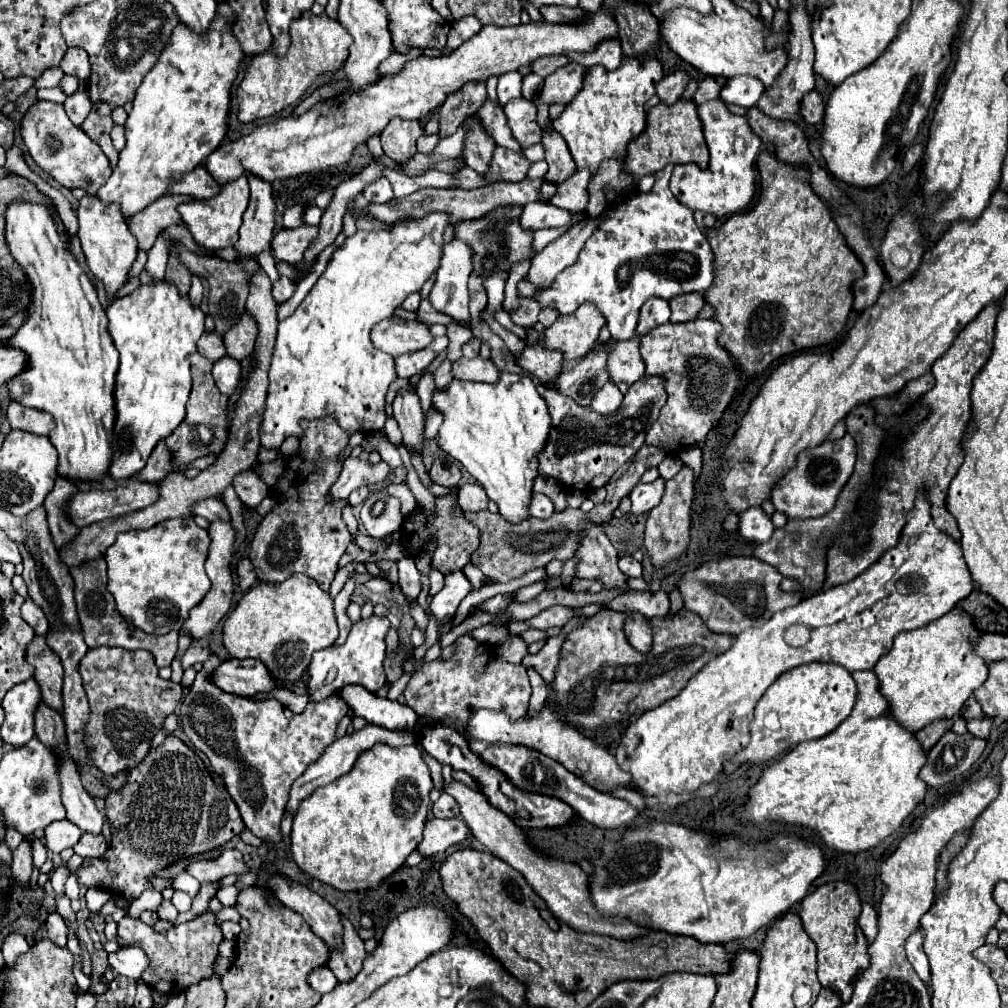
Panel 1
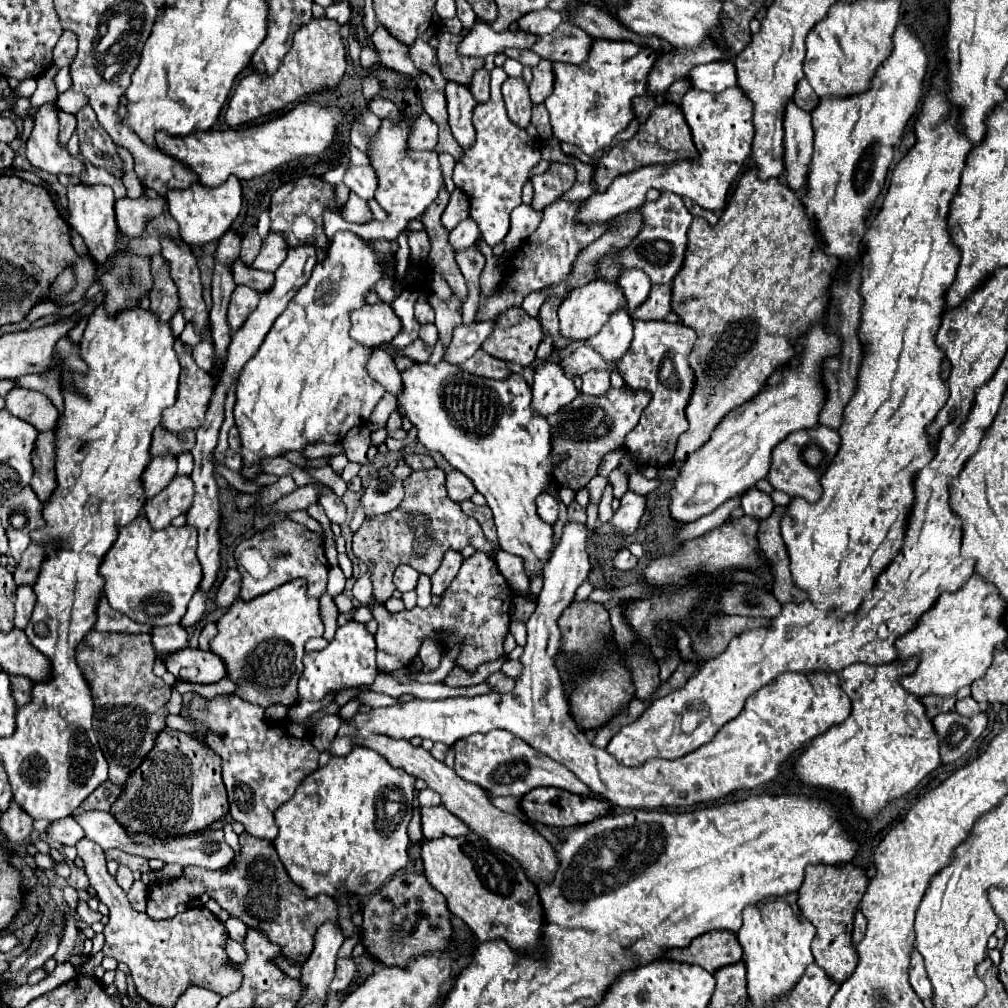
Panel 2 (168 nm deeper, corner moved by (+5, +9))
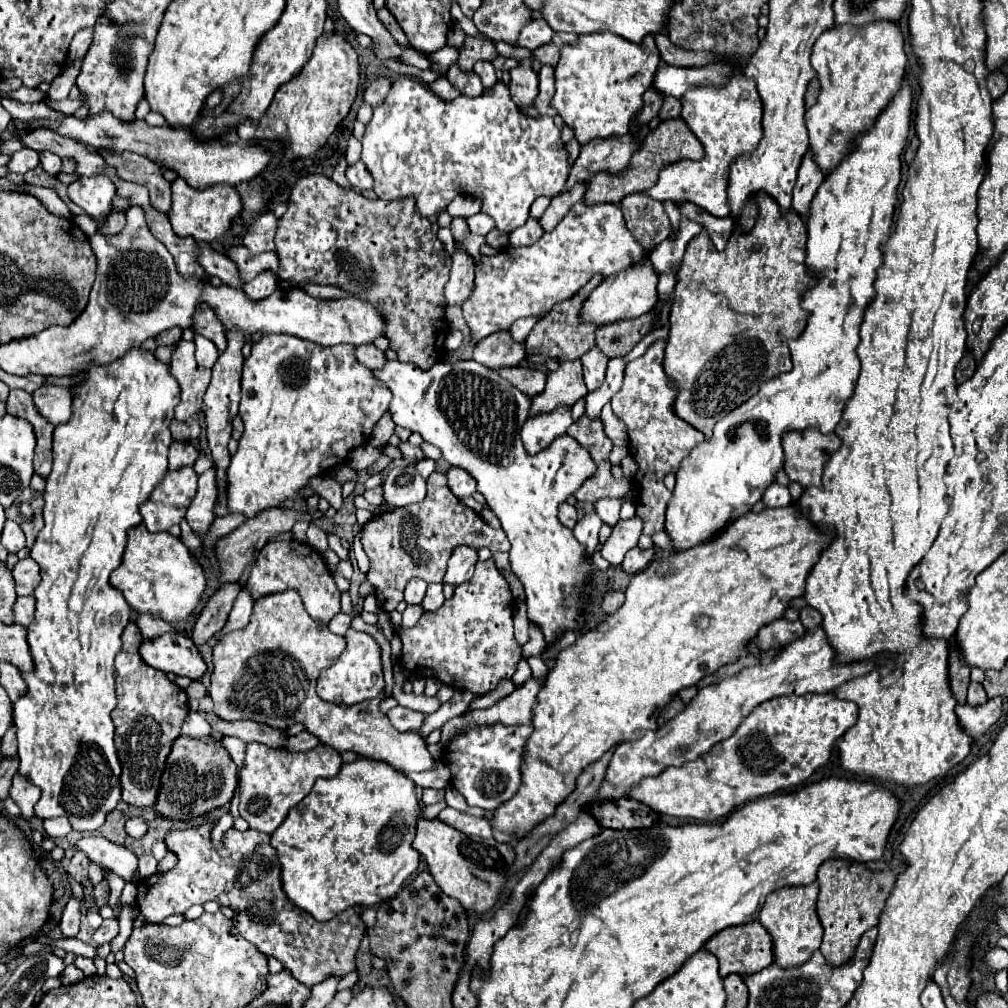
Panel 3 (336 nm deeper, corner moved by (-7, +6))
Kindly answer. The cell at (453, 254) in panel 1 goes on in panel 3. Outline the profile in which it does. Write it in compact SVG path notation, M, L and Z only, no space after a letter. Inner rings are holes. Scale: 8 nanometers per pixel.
M477 213L477 215L471 215L469 219L467 219L467 223L469 223L469 229L471 229L471 233L475 233L475 235L481 235L481 237L485 237L493 227L495 227L495 223L493 223L493 219L491 217L487 217L485 213Z

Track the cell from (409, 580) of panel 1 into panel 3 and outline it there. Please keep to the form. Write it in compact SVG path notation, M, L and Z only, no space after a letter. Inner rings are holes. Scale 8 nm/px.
M411 579L409 583L407 583L407 587L405 587L405 601L409 603L409 605L413 605L413 603L421 603L423 601L423 597L425 597L425 589L427 589L427 583L423 581L423 579Z

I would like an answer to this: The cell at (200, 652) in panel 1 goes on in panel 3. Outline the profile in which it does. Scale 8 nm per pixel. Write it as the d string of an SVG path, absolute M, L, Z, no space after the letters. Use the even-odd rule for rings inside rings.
M139 615L137 625L143 633L143 639L155 639L163 633L177 633L177 629L173 625L169 625L167 621L155 619L155 617L149 617L149 615Z

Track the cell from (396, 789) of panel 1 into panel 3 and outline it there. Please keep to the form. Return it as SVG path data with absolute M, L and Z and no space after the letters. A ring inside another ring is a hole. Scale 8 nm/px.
M359 757L353 763L343 763L333 779L317 779L313 791L301 805L289 811L287 819L271 835L271 845L277 849L283 867L281 877L287 899L315 915L317 921L329 921L351 905L375 905L383 899L391 899L419 867L421 855L411 845L419 813L417 785L389 763Z

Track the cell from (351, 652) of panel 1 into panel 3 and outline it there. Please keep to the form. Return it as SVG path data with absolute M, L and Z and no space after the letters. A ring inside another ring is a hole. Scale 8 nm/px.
M349 629L345 633L345 639L347 639L345 651L339 655L339 659L335 659L335 663L331 667L323 669L317 679L317 695L321 699L325 699L329 703L337 703L337 705L353 705L353 703L373 699L385 687L379 643L369 633L359 633L353 629Z

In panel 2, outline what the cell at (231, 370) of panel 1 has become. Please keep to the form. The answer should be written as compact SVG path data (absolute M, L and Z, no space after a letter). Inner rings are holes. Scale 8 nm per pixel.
M201 340L199 344L193 346L191 356L193 356L193 360L195 360L195 364L197 364L199 368L211 372L211 368L213 368L213 342Z

